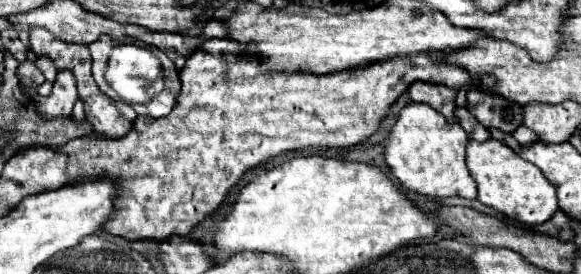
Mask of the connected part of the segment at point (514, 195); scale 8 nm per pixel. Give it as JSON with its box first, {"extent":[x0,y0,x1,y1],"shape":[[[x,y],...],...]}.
{"extent":[467,139,559,225],"shape":[[[489,139],[485,143],[479,141],[469,141],[467,147],[467,167],[477,183],[477,199],[493,207],[507,217],[519,219],[529,225],[543,223],[559,211],[559,201],[557,201],[557,191],[551,181],[545,179],[545,175],[529,161],[521,159],[509,145],[497,139]]]}

